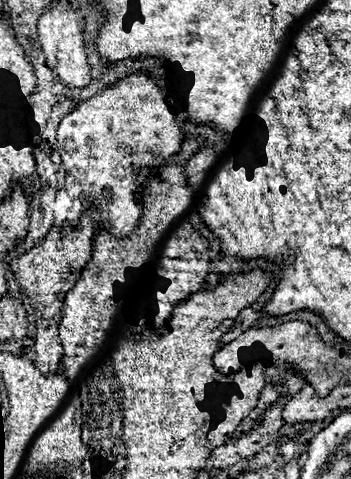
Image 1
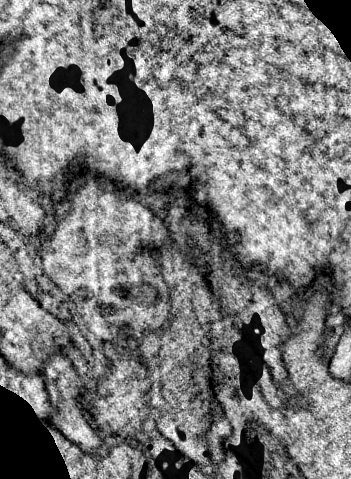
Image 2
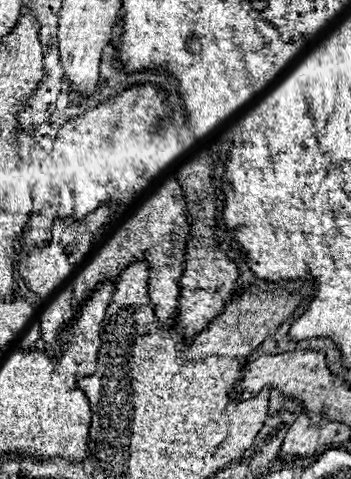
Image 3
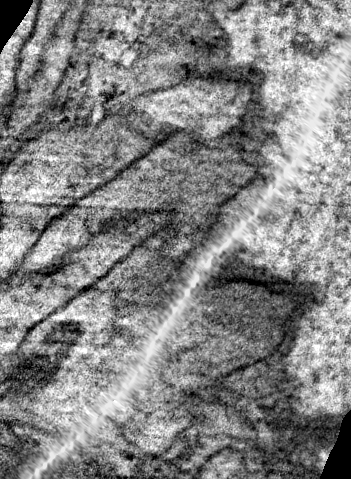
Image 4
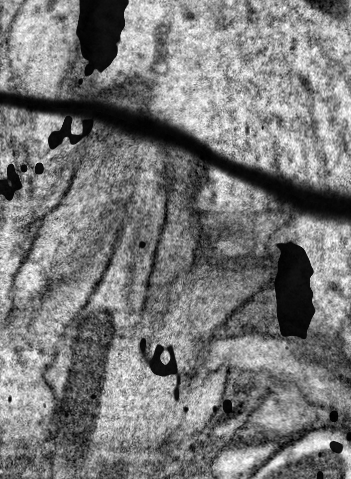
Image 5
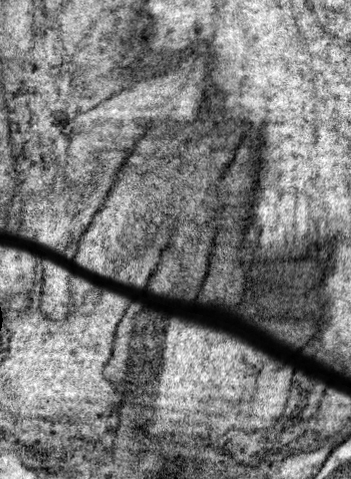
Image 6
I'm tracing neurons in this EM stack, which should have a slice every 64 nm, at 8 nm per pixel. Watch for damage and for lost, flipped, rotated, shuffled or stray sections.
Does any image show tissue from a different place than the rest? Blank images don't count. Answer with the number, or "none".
none

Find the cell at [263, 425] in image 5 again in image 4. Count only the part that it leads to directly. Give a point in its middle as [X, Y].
[224, 471]

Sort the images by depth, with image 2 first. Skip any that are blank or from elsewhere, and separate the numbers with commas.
2, 1, 3, 5, 6, 4

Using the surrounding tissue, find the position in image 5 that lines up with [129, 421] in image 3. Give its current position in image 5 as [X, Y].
[93, 416]

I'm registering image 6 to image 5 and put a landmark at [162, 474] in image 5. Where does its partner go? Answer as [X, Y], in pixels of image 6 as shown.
[224, 475]

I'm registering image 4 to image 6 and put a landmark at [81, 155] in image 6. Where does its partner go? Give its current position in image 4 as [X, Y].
[106, 135]

